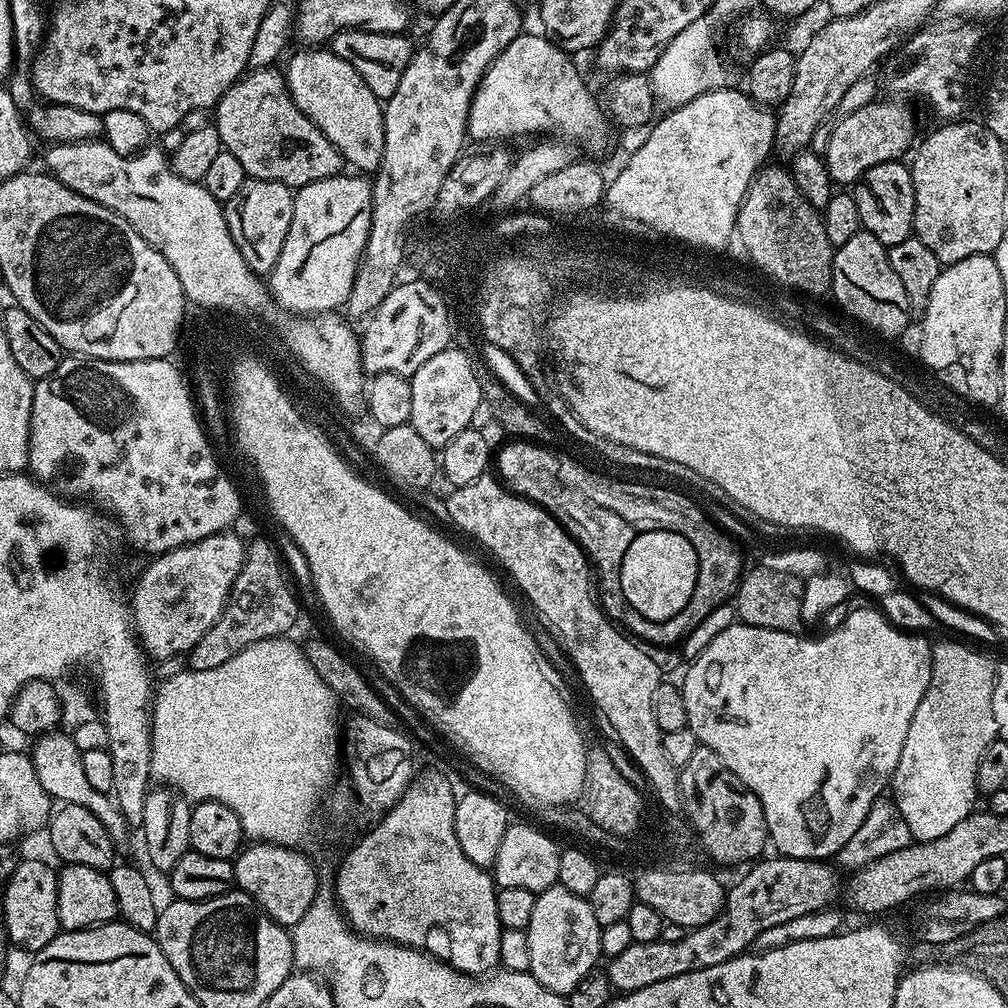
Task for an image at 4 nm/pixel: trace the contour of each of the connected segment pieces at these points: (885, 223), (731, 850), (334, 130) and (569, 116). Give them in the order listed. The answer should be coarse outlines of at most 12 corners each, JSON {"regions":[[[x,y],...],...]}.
{"regions":[[[903,159],[851,189],[860,227],[891,246],[913,235],[914,182]],[[714,750],[679,769],[683,815],[709,861],[770,841],[762,802]],[[304,46],[292,100],[360,174],[383,158],[384,110],[350,62]],[[516,36],[480,79],[472,140],[598,147],[606,112],[569,53]]]}

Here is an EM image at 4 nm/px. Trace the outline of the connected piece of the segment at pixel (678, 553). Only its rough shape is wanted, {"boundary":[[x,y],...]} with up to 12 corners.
{"boundary":[[680,533],[636,534],[621,588],[644,616],[690,602],[698,555]]}

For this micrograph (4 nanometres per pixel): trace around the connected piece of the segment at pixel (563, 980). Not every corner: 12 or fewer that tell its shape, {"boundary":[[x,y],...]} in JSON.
{"boundary":[[553,886],[526,929],[530,972],[567,997],[601,959],[587,899]]}

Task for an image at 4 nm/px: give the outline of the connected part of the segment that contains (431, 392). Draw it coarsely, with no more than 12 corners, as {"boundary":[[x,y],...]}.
{"boundary":[[451,346],[410,377],[410,422],[434,450],[482,399],[474,360]]}

